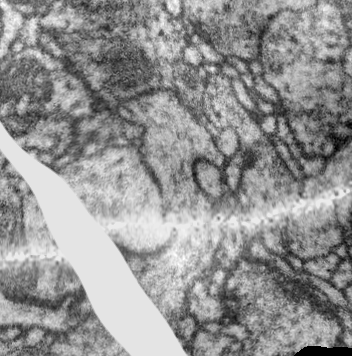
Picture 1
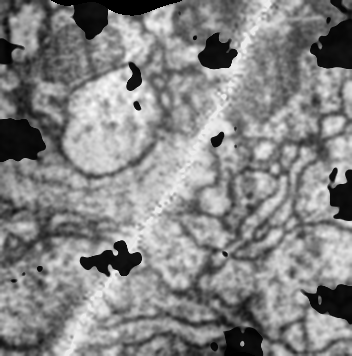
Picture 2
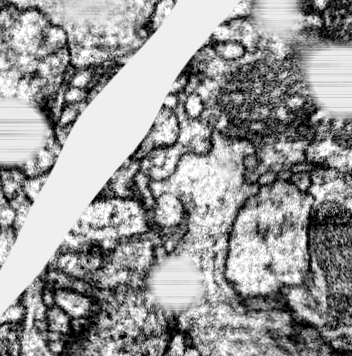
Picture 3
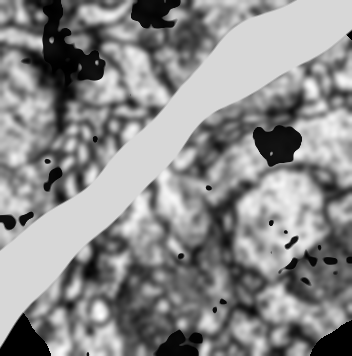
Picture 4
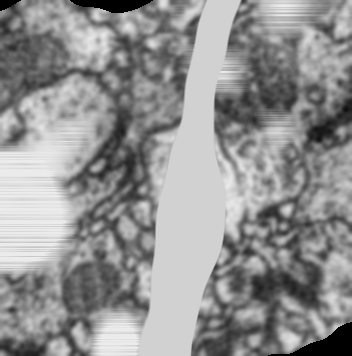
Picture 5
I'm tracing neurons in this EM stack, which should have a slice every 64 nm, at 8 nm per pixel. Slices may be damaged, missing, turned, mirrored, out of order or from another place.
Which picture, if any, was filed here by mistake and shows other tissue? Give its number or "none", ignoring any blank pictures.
none

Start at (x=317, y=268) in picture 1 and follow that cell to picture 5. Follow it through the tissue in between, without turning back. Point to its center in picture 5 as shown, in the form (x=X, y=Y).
(x=79, y=334)

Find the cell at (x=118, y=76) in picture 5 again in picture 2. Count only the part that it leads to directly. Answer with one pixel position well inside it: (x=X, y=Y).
(x=155, y=68)

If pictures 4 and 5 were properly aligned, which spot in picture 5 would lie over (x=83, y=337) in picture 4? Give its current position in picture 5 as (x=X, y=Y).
(x=339, y=74)

